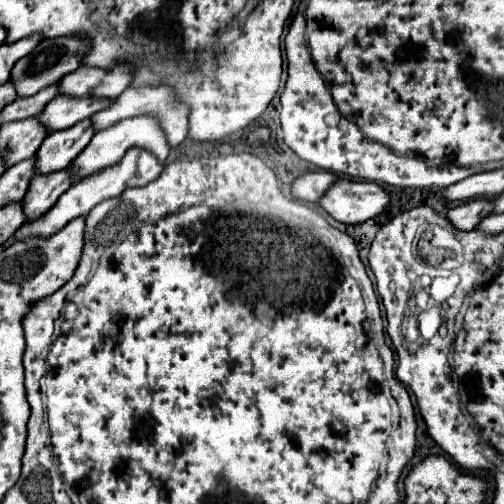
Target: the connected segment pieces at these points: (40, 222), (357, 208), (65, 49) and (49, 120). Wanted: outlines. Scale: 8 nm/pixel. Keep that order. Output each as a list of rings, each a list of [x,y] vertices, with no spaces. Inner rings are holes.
[[[131,148],[125,158],[121,160],[121,164],[113,166],[113,168],[107,168],[105,172],[99,172],[99,174],[93,174],[85,180],[81,180],[79,184],[73,184],[59,200],[57,204],[41,218],[33,220],[33,222],[25,222],[21,224],[21,228],[15,232],[15,240],[27,240],[27,236],[41,236],[41,238],[49,238],[53,236],[55,232],[59,232],[69,220],[77,218],[77,216],[87,216],[97,204],[101,204],[103,200],[109,200],[109,198],[117,198],[121,196],[127,188],[133,188],[133,186],[145,186],[153,180],[159,178],[159,174],[163,172],[163,166],[159,164],[159,160],[151,154],[151,152],[145,152],[141,148]]]
[[[339,178],[329,186],[317,204],[337,222],[361,224],[381,214],[389,204],[389,196],[377,184]]]
[[[63,36],[63,38],[53,38],[53,40],[43,40],[37,44],[37,48],[29,54],[17,60],[11,72],[11,82],[17,88],[17,96],[33,96],[41,88],[47,88],[49,84],[57,84],[65,74],[77,70],[81,66],[81,58],[87,52],[89,44],[81,40],[81,36]]]
[[[57,96],[57,100],[51,100],[45,106],[45,112],[41,112],[39,120],[45,124],[47,132],[65,130],[75,126],[77,122],[89,118],[93,112],[99,112],[101,108],[107,108],[109,100],[97,100],[93,96],[89,98],[69,98],[69,96]]]

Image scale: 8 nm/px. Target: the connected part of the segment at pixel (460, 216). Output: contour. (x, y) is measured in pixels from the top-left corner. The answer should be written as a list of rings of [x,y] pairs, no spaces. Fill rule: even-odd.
[[[477,198],[463,202],[447,212],[447,220],[455,230],[473,230],[485,216],[489,216],[493,210],[491,200]]]

